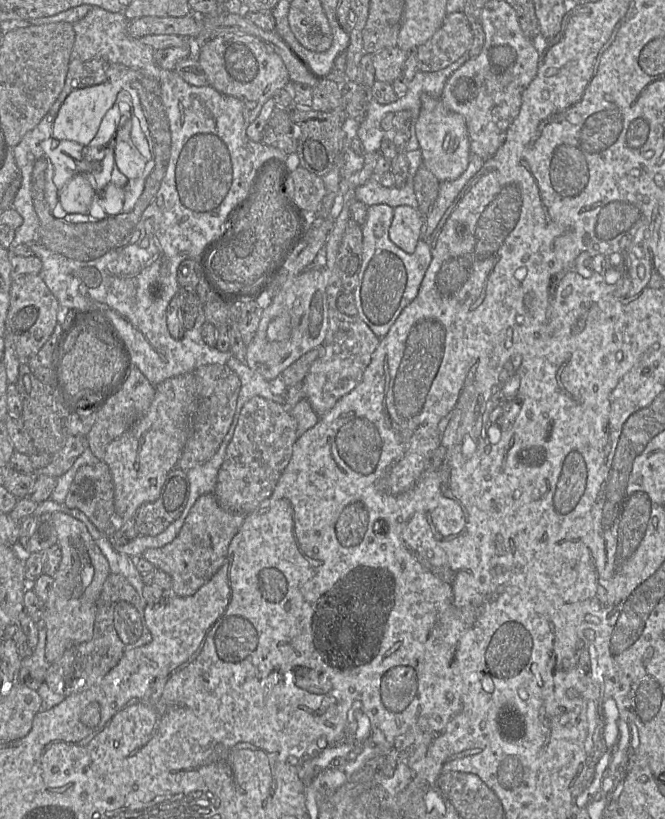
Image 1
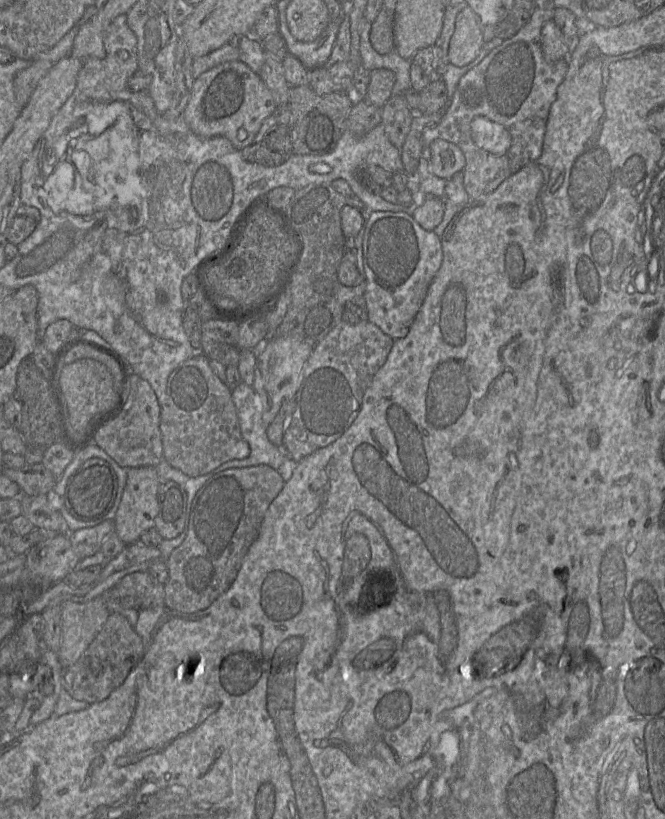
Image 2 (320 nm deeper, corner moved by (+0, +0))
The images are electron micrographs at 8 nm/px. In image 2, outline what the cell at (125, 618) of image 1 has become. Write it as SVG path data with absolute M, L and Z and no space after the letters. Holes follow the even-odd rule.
M112 612L79 660L70 667L62 668L62 686L76 700L89 704L103 701L125 681L142 660L144 652L145 645L135 628L123 615Z

